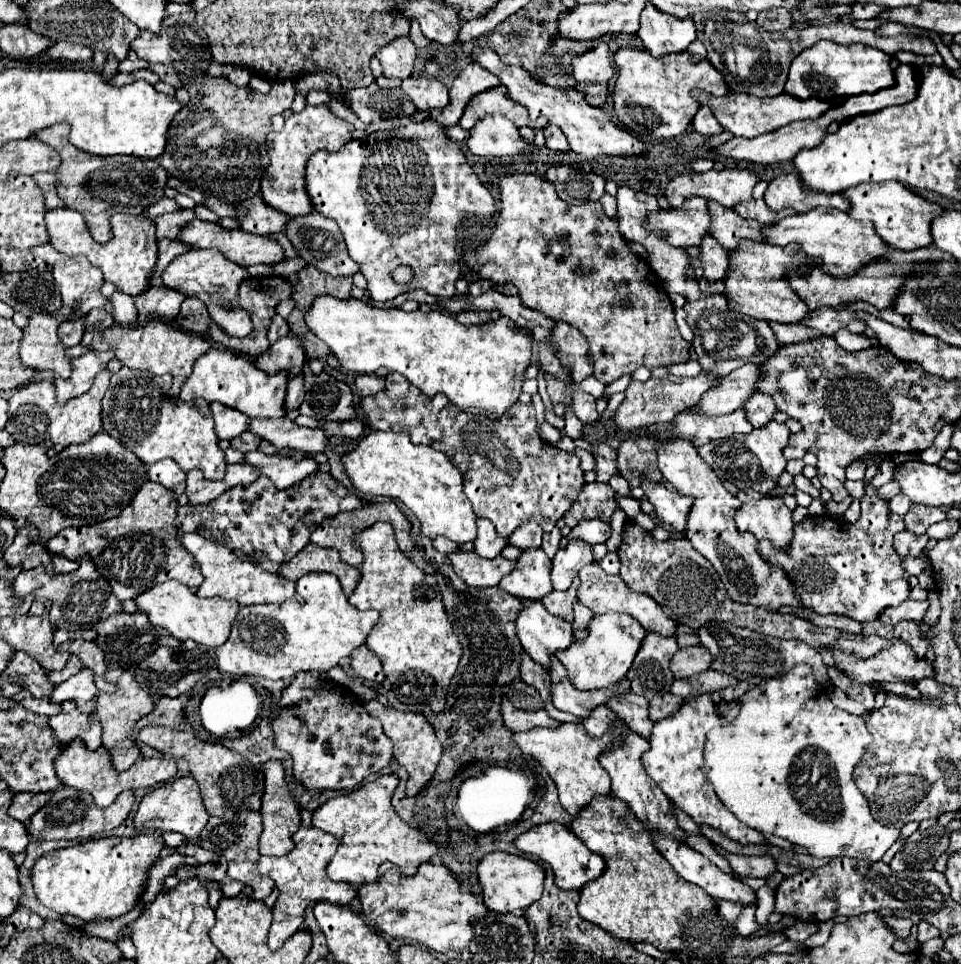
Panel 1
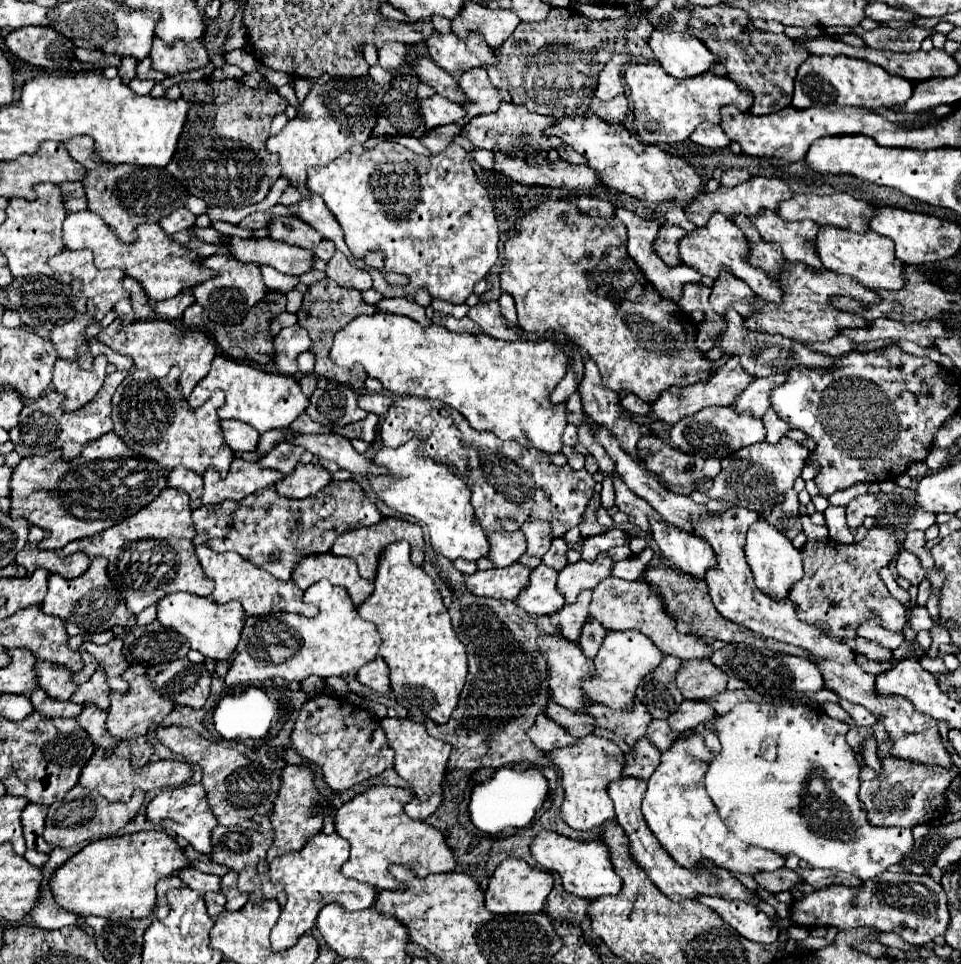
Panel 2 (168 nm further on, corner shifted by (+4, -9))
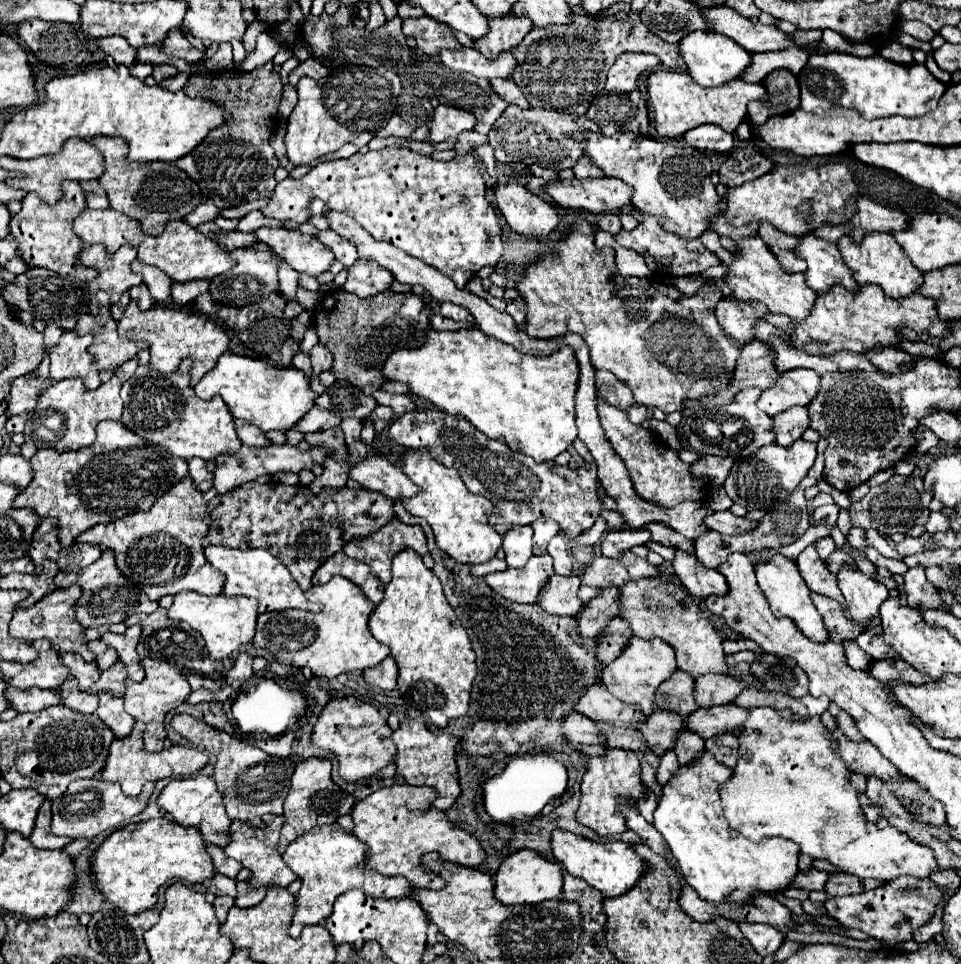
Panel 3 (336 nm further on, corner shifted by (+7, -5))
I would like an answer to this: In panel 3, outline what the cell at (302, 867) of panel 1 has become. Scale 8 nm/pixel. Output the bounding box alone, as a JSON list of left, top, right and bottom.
[282,824,412,938]

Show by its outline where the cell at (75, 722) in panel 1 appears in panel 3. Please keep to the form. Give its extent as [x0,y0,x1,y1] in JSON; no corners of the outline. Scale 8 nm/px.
[96,692,134,738]

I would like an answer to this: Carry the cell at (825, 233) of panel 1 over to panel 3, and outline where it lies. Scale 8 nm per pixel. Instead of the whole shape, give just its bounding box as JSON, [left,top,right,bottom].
[838,232,922,298]

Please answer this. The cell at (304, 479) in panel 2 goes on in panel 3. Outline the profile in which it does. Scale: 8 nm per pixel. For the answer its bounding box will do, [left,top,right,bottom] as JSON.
[308,458,348,494]

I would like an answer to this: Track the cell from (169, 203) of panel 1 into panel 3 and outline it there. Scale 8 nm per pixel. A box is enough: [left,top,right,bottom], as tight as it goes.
[184,200,218,226]

